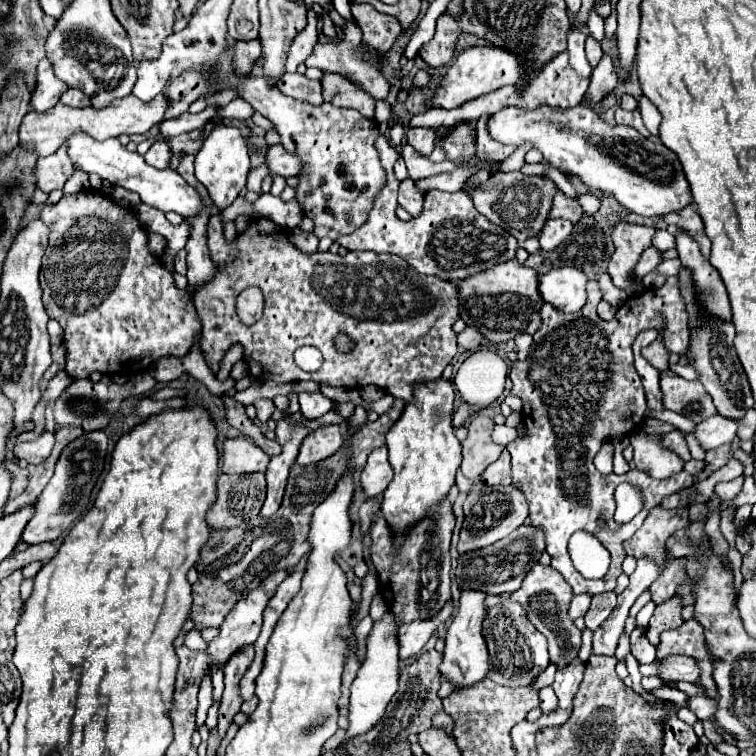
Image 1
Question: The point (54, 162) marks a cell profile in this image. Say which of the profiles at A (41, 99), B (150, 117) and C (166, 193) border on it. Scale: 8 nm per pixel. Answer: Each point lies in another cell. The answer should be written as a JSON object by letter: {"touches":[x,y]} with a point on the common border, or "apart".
{"A":"apart","B":{"touches":[52,153]},"C":{"touches":[69,156]}}

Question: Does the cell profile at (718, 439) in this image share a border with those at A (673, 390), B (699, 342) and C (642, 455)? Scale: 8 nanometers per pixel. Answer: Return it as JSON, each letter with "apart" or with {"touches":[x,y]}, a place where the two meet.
{"A":{"touches":[707,418]},"B":{"touches":[727,416]},"C":"apart"}

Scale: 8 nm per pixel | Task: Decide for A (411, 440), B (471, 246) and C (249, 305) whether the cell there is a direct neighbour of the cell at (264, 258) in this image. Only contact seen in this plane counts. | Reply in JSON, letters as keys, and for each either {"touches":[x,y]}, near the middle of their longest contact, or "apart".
{"A":{"touches":[420,386]},"B":{"touches":[407,263]},"C":{"touches":[261,312]}}

